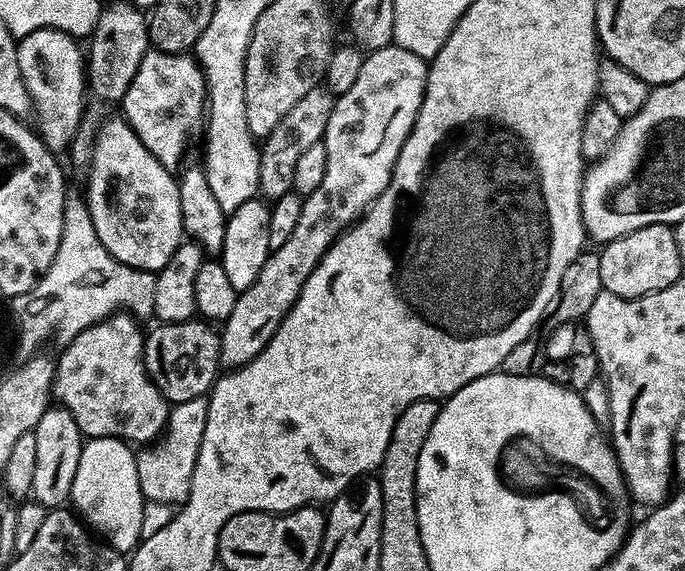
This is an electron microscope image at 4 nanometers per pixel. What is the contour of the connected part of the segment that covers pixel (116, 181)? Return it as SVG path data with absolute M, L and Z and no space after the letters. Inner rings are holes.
M123 118L101 123L87 172L88 213L102 246L126 266L161 272L186 236L177 177L153 158Z

